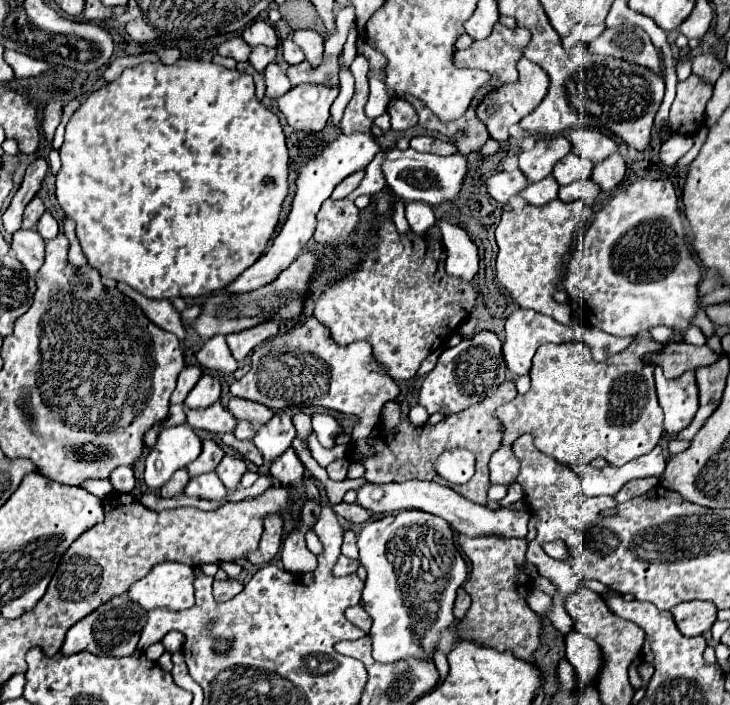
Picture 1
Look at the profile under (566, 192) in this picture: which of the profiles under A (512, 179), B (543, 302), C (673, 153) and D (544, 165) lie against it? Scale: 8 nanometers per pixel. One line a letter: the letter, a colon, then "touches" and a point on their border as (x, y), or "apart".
A: apart
B: touches (574, 201)
C: apart
D: apart

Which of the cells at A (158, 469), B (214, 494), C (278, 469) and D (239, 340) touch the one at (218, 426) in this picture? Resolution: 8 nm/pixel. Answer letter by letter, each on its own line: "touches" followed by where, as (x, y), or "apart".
A: touches (190, 425)
B: apart
C: apart
D: apart

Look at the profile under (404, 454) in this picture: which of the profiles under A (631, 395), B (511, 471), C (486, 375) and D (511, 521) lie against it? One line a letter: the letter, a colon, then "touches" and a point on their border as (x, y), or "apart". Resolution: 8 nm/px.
A: touches (498, 417)
B: touches (488, 463)
C: touches (481, 400)
D: touches (439, 484)

